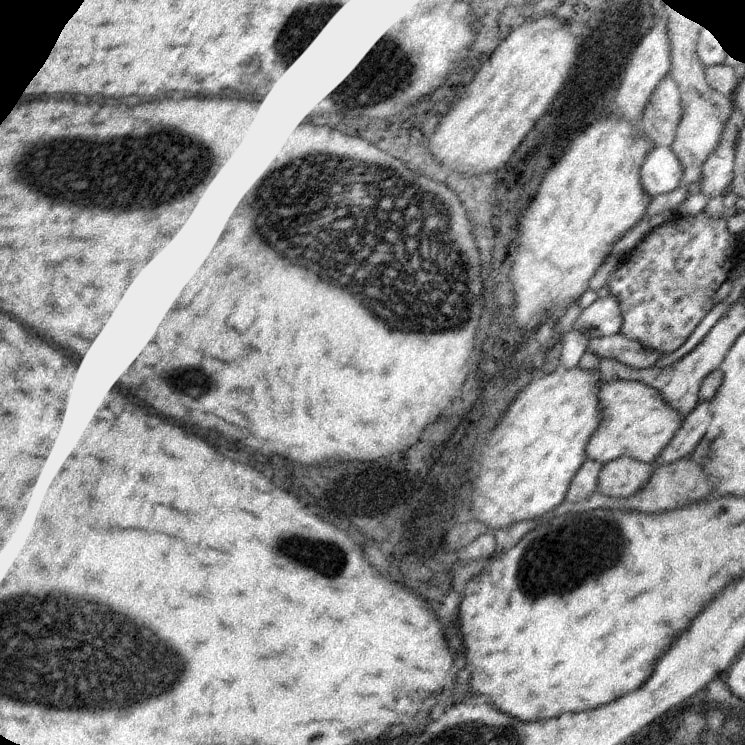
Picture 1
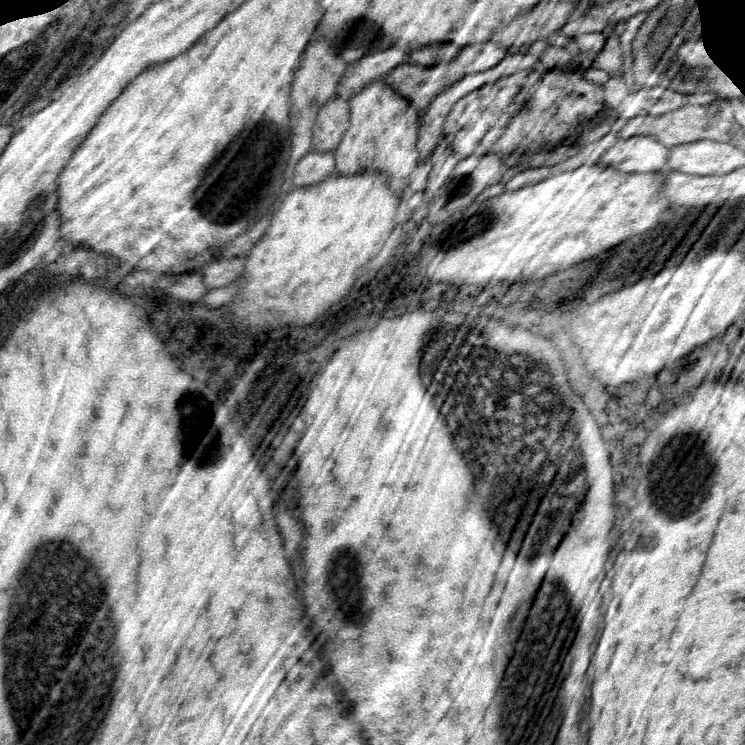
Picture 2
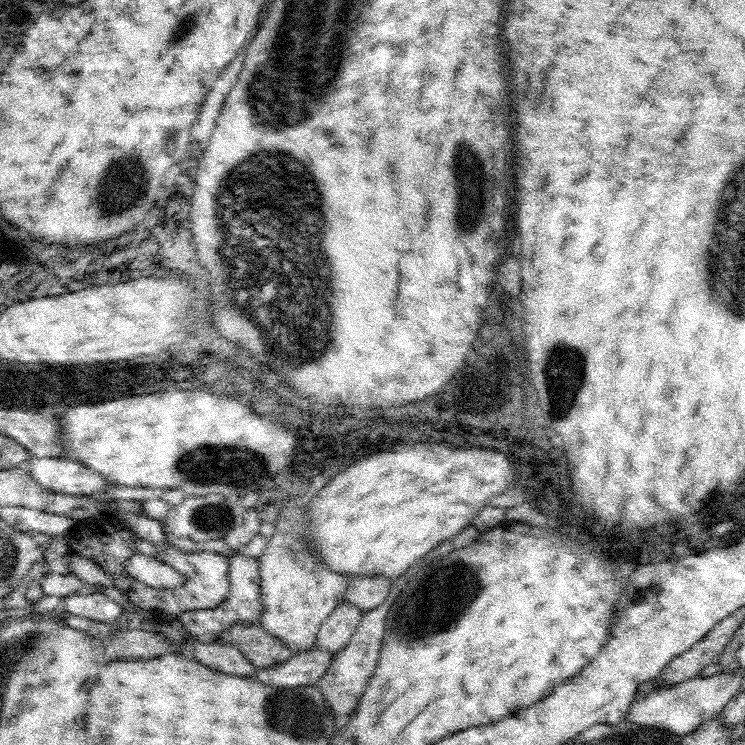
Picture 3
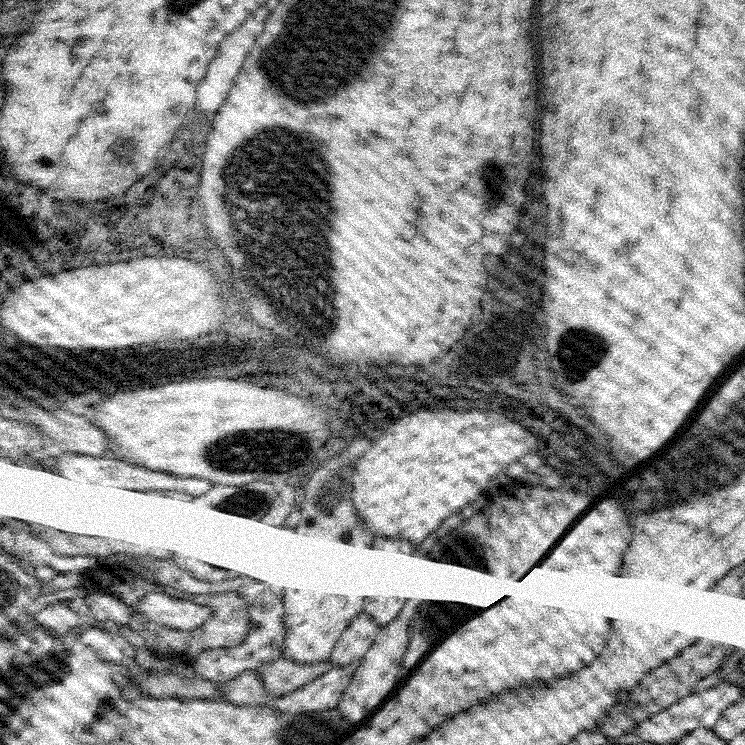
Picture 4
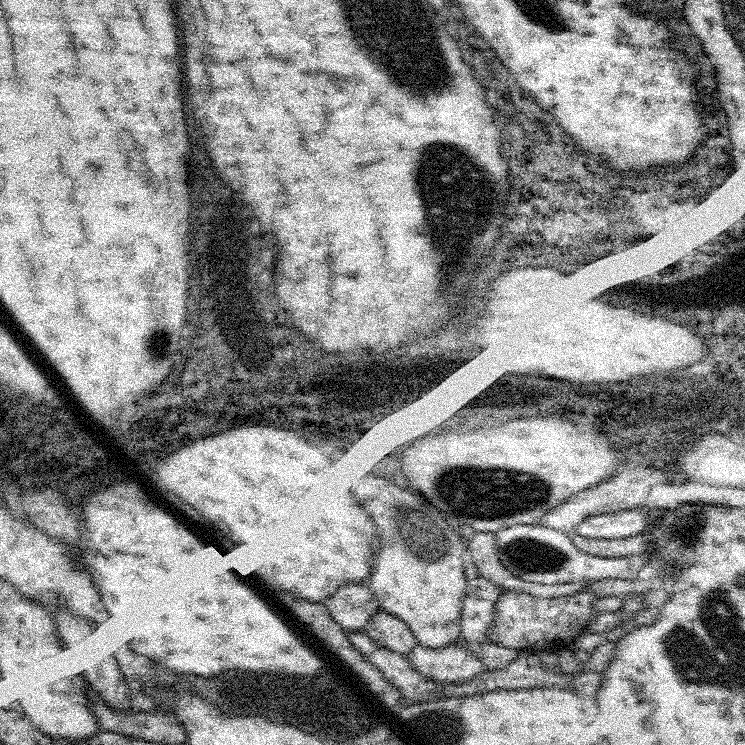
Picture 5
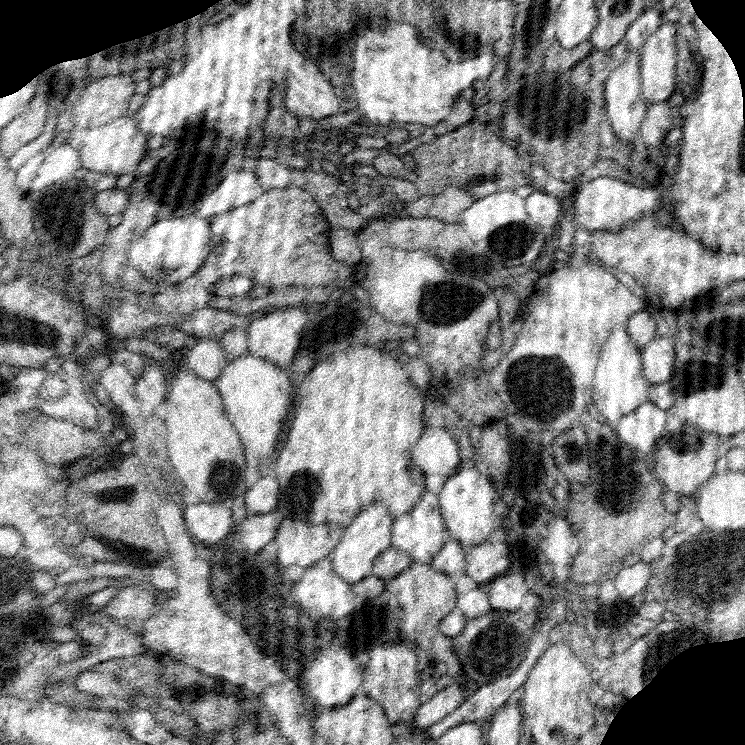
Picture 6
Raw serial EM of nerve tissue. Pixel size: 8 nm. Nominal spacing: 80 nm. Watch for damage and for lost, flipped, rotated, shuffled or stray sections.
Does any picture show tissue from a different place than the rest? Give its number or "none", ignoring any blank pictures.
6

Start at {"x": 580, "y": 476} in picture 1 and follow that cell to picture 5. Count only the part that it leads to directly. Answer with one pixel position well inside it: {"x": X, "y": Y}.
{"x": 351, "y": 606}

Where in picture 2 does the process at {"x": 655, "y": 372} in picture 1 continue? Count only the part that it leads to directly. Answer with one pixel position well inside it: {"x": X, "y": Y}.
{"x": 422, "y": 85}

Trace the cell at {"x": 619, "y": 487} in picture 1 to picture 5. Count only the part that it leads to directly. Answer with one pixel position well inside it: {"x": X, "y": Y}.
{"x": 389, "y": 632}

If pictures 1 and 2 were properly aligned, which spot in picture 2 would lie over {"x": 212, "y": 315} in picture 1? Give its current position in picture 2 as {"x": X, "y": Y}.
{"x": 423, "y": 565}

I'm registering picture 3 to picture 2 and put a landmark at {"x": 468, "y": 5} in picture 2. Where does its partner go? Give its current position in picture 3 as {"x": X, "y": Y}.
{"x": 168, "y": 690}

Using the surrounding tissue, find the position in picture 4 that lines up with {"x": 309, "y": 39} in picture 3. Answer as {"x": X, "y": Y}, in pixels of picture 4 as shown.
{"x": 331, "y": 27}

